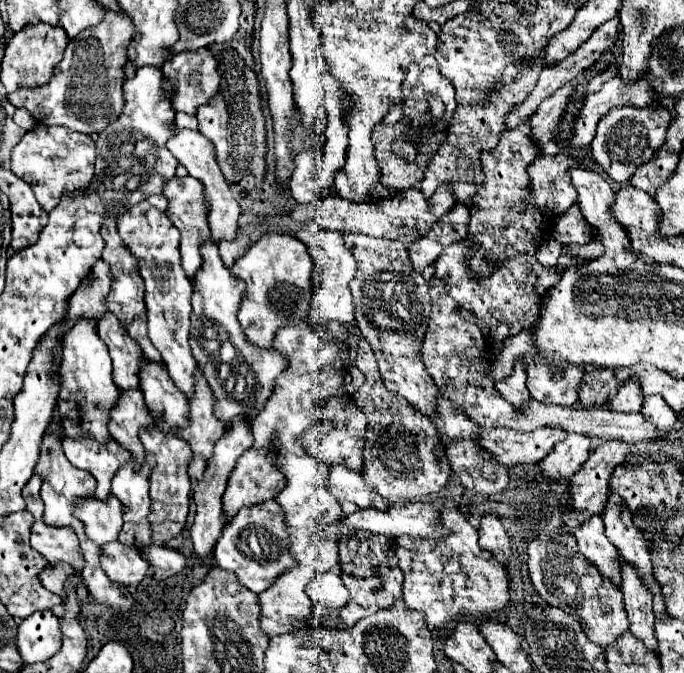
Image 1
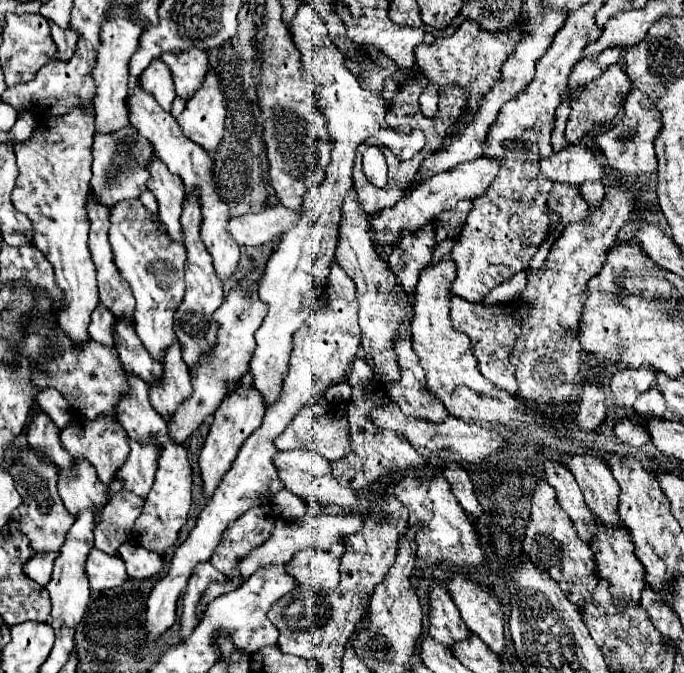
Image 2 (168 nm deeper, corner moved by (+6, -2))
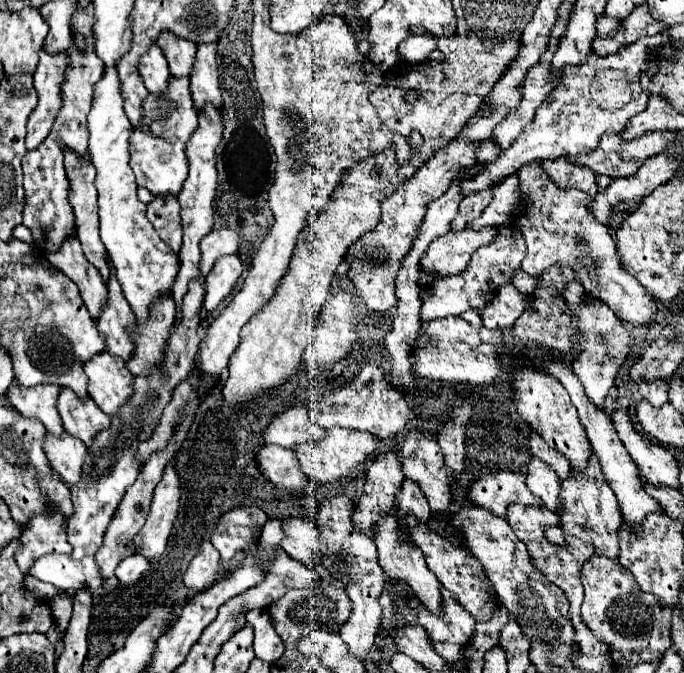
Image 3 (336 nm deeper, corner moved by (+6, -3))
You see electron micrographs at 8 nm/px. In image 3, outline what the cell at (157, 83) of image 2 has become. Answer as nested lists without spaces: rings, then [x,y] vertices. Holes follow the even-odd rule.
[[[153,43],[149,47],[147,53],[141,55],[141,61],[139,61],[139,73],[141,73],[141,79],[145,83],[145,87],[159,95],[167,89],[167,81],[169,81],[169,67],[167,67],[167,61],[165,61],[165,55],[161,53],[161,49]]]

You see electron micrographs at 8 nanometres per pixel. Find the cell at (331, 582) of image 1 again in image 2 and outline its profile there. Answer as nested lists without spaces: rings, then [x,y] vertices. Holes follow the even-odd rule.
[[[305,548],[289,562],[289,574],[307,586],[337,588],[339,584],[339,558],[319,548]]]

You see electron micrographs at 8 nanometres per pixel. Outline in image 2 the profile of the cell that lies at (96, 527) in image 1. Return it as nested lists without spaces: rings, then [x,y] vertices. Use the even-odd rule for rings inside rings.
[[[77,460],[75,472],[61,472],[59,496],[71,516],[79,516],[81,510],[93,508],[95,526],[101,522],[101,510],[107,504],[107,486],[97,480],[91,464],[85,460]],[[73,476],[77,478],[73,480]]]

